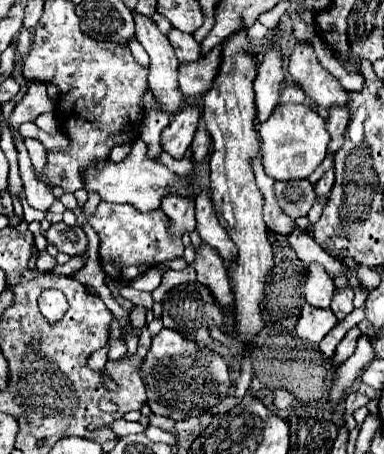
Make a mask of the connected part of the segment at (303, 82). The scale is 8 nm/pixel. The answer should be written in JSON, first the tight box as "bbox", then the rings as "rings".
{"bbox":[290,43,346,109],"rings":[[[308,43],[296,45],[290,57],[290,75],[302,87],[306,97],[322,109],[346,103],[346,91],[326,69],[320,67],[314,49]]]}

